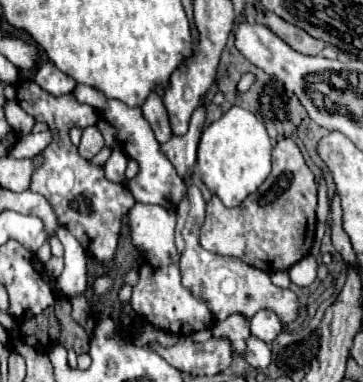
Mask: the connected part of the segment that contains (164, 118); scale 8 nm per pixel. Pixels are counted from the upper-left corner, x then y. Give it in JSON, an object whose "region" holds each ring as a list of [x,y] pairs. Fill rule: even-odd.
{"region":[[[154,92],[148,96],[148,100],[142,104],[142,114],[148,120],[148,124],[152,126],[156,138],[170,138],[172,136],[170,124],[168,124],[168,114],[166,114],[160,94]]]}

